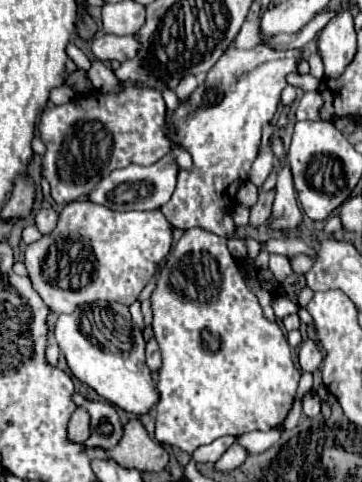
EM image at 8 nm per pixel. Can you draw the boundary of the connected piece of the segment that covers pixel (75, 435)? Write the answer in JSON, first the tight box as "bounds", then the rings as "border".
{"bounds":[69,409,91,443],"border":[[[77,409],[73,415],[71,415],[71,421],[69,421],[69,439],[71,441],[77,441],[77,443],[83,443],[91,433],[91,423],[89,423],[89,415],[85,409]]]}

